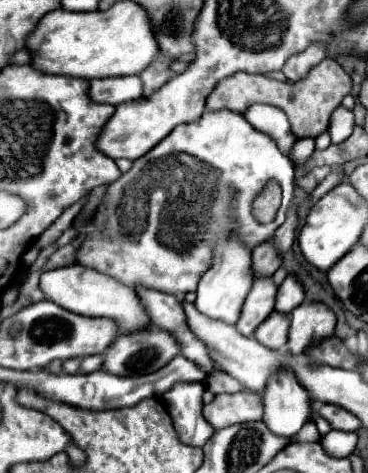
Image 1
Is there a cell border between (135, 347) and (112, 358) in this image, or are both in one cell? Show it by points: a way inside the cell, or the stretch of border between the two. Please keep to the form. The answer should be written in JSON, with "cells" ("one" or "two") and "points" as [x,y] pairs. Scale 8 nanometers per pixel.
{"cells":"one","points":[[124,353]]}

